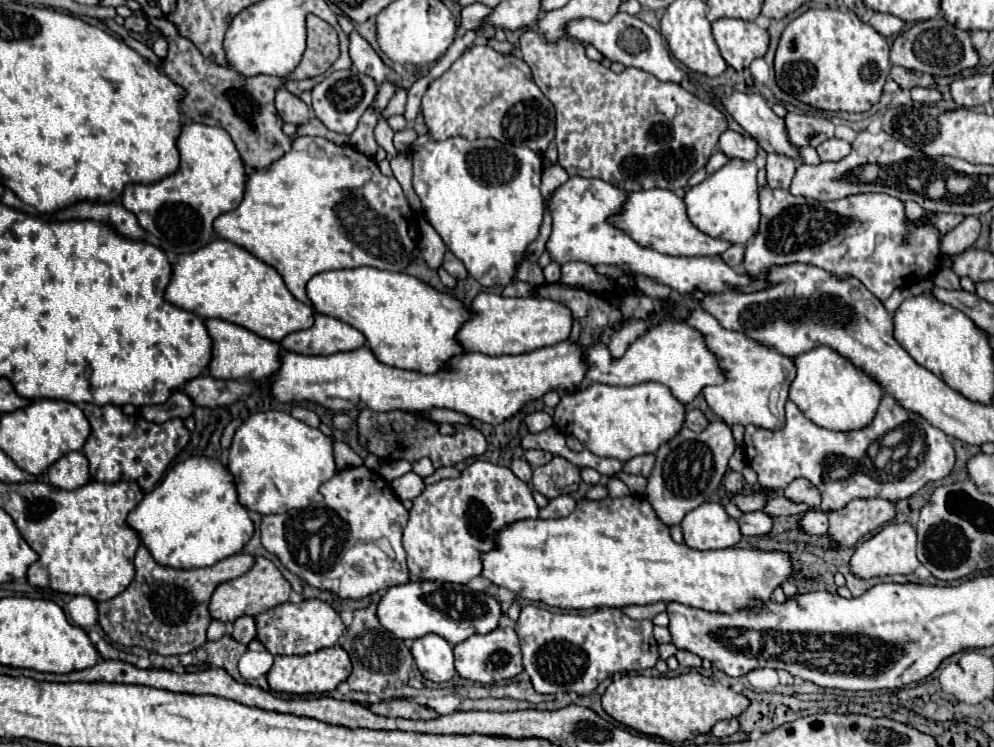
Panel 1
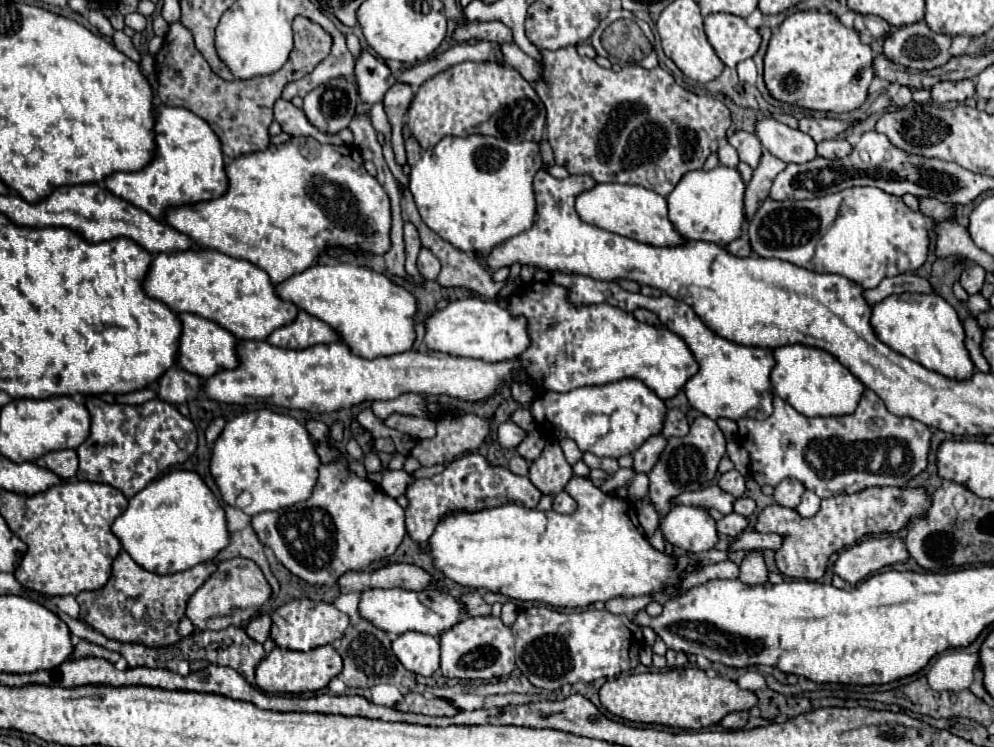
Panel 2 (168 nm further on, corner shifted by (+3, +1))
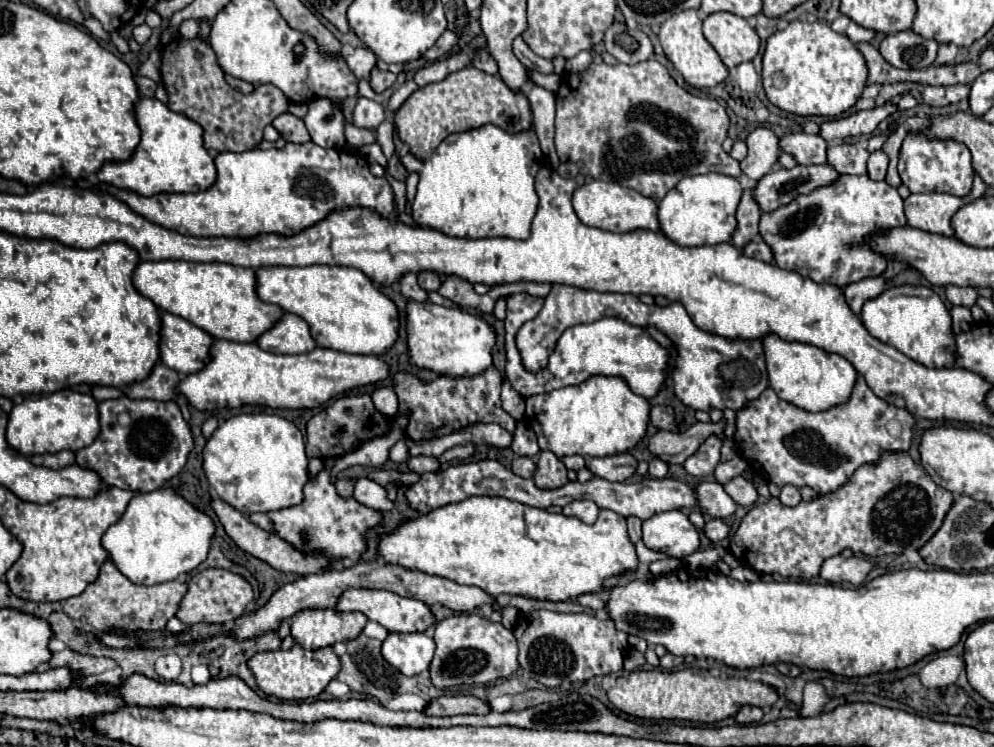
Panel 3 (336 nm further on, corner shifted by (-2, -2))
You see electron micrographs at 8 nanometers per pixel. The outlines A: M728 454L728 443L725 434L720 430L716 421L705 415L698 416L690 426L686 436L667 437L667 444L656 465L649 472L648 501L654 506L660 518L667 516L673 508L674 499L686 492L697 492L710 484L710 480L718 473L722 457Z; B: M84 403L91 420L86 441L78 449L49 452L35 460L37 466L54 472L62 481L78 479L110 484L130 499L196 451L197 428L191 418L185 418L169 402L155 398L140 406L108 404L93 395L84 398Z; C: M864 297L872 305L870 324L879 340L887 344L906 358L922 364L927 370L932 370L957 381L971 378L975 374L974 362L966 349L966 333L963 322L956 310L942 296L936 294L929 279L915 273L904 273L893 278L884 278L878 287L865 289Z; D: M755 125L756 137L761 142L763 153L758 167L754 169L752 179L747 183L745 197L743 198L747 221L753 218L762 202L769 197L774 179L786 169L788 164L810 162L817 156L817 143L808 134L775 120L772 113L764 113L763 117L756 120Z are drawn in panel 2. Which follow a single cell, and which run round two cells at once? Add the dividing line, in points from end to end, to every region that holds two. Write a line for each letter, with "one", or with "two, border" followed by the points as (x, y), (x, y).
A: one
B: two, border (76, 449), (78, 466), (75, 478)
C: two, border (934, 293), (894, 293), (872, 306)
D: two, border (763, 151), (769, 151), (787, 164)

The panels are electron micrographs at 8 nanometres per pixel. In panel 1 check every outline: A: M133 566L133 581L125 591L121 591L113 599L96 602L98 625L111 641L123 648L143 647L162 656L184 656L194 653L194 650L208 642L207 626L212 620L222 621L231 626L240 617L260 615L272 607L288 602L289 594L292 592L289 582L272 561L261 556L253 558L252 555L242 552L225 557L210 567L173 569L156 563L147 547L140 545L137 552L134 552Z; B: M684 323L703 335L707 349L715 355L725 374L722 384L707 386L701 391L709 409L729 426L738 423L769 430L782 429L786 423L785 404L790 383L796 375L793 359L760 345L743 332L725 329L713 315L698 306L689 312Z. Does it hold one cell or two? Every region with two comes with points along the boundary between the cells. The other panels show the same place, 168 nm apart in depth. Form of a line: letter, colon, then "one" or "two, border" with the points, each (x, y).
A: two, border (254, 558), (246, 571), (221, 582), (212, 591), (207, 605), (211, 620)
B: one

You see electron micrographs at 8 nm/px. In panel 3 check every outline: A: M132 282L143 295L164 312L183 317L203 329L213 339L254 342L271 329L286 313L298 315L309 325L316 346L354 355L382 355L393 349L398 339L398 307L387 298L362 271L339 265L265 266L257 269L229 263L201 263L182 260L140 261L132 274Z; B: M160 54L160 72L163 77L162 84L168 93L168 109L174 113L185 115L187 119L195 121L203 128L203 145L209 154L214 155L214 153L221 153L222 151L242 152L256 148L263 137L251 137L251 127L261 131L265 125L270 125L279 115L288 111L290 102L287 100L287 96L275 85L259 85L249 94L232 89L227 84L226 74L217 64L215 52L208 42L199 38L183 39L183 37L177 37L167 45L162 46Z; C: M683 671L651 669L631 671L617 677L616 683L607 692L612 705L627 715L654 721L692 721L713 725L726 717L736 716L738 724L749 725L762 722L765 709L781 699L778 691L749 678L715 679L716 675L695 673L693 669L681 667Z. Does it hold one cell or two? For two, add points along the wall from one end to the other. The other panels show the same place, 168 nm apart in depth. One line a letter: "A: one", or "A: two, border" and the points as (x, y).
A: two, border (254, 269), (254, 292), (265, 302), (276, 304), (283, 312)
B: one
C: two, border (764, 709), (760, 706), (745, 704), (736, 715)

